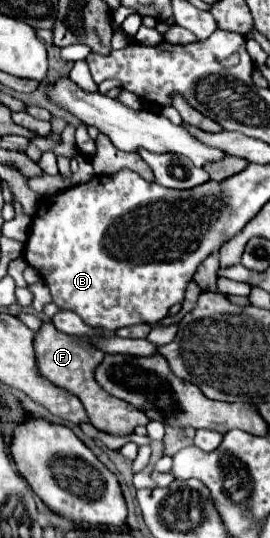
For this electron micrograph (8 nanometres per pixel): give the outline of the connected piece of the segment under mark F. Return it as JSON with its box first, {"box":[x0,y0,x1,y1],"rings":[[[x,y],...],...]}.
{"box":[35,323,149,435],"rings":[[[43,323],[43,327],[39,329],[39,333],[35,337],[35,355],[37,355],[39,371],[49,381],[53,381],[57,387],[61,387],[81,399],[81,403],[91,419],[91,425],[95,429],[105,431],[109,435],[131,435],[137,425],[149,423],[149,417],[145,413],[141,413],[133,405],[129,405],[109,393],[105,393],[99,387],[93,373],[95,373],[97,361],[101,361],[105,353],[101,353],[101,349],[97,349],[93,343],[89,343],[89,337],[67,335],[67,333],[61,333],[59,329],[55,329],[51,323]]]}

